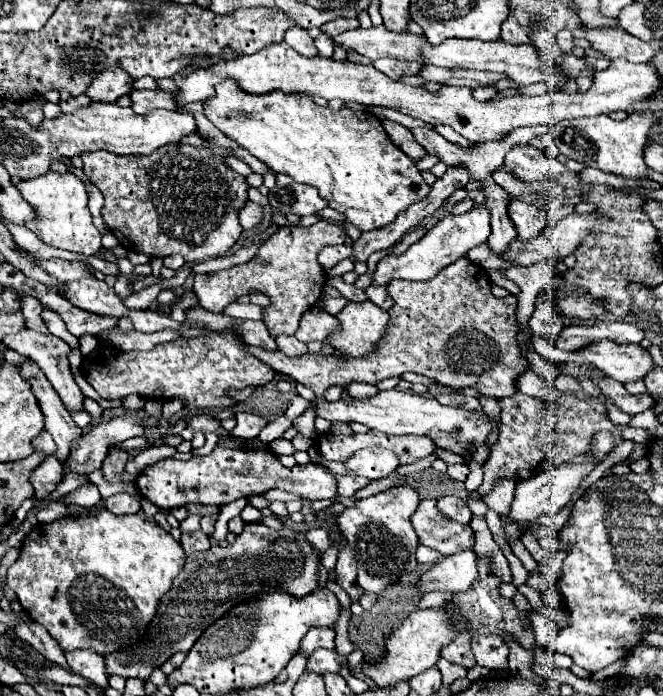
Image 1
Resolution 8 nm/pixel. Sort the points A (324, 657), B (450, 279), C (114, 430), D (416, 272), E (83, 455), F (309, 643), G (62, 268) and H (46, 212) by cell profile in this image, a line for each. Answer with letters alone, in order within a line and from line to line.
A
B
C E
D
F
G
H

